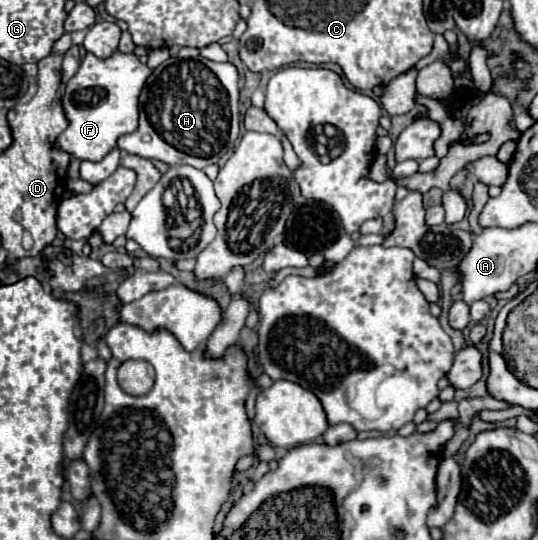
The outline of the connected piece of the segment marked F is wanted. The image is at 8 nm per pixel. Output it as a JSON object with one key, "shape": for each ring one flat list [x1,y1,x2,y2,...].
{"shape":[[117,50,109,58,97,58,87,52,81,58,77,74,65,86,61,104,69,126,55,138,53,146,79,160,101,160,109,150,117,146,119,136,137,130,139,94,149,72,149,66,143,64,135,54]]}

